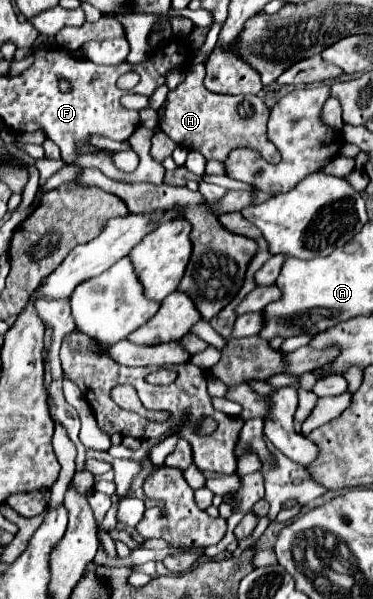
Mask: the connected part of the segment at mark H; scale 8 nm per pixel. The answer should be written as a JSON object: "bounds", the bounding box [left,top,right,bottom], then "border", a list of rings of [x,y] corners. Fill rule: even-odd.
{"bounds":[159,65,281,163],"border":[[[191,65],[187,79],[167,93],[165,115],[159,129],[169,135],[177,145],[199,151],[205,159],[225,161],[233,149],[251,147],[261,153],[269,163],[279,163],[281,155],[267,137],[269,109],[257,95],[217,95],[203,87],[205,65]]]}

